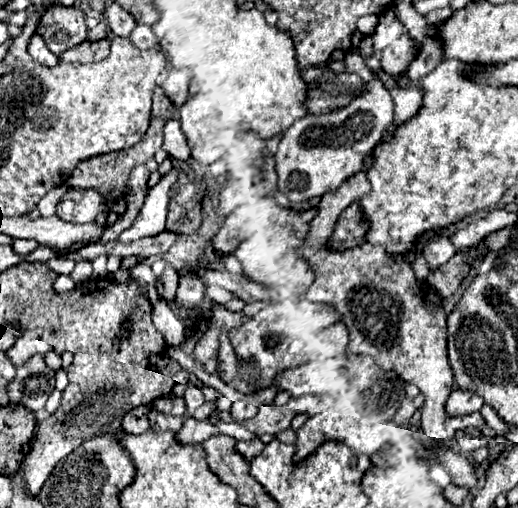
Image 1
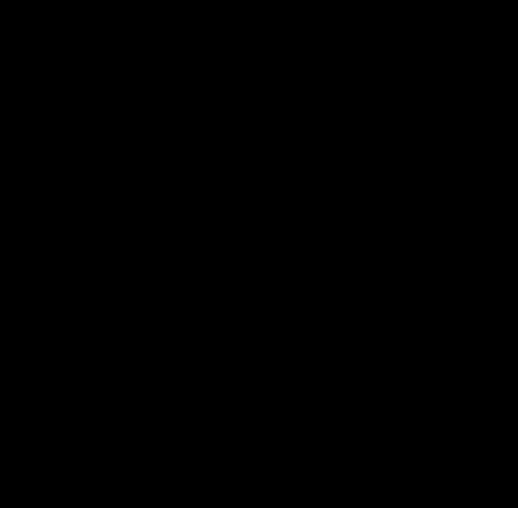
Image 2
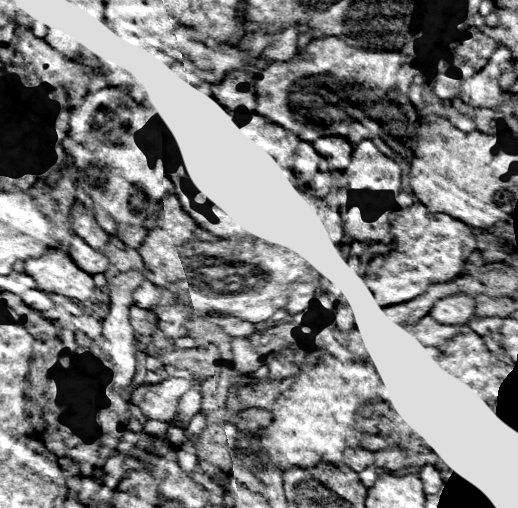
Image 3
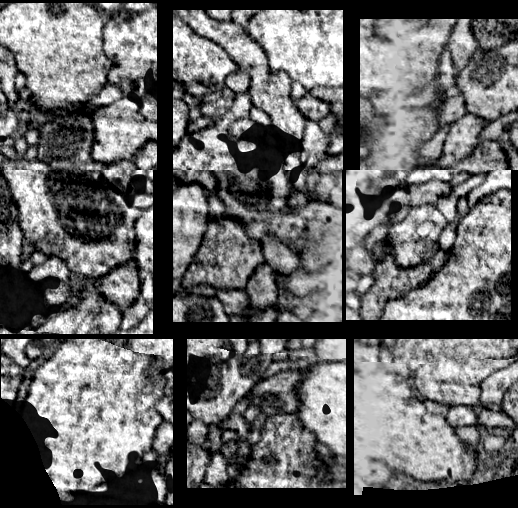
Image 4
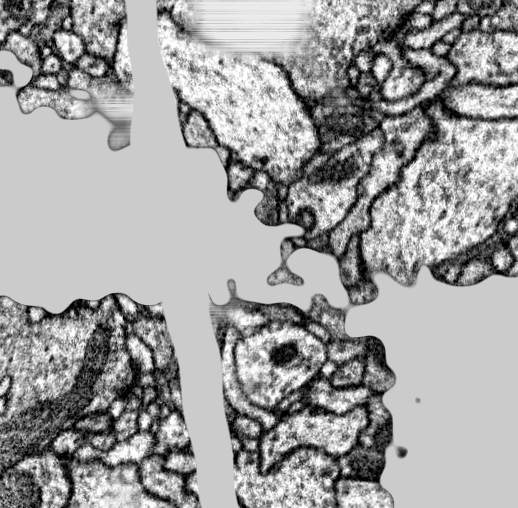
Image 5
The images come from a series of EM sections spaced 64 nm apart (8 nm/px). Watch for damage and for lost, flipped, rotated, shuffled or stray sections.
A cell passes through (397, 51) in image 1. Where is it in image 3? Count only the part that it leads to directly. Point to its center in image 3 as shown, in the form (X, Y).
(77, 94)

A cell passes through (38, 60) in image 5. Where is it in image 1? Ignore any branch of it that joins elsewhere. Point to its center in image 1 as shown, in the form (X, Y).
(62, 28)

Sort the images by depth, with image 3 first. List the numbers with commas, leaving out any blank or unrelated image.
3, 4, 1, 5

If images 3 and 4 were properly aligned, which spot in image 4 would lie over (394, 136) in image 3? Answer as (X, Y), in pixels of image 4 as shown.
(72, 136)

